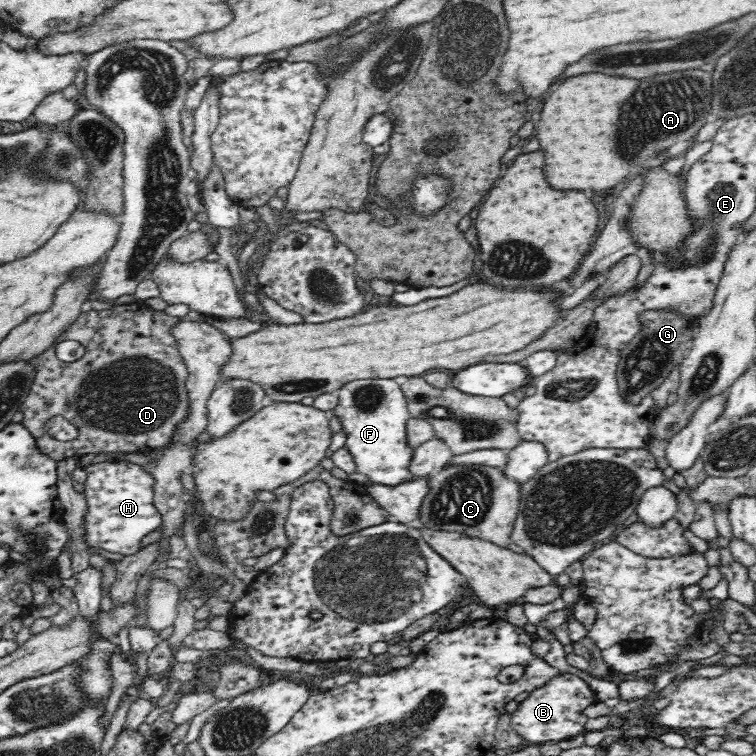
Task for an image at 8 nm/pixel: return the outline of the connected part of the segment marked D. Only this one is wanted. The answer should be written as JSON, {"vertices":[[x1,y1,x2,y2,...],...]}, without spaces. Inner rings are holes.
{"vertices":[[136,301,134,303,123,305,113,304,110,308,101,311,94,311,91,308,87,308,82,314,80,314,80,318,78,318,68,330,62,332,62,334,54,340,54,343,40,354,41,363,36,366,36,380,34,380,34,384,32,384,32,388,30,388,30,394,28,394,26,400,24,400,24,404,20,406,20,410,24,412,22,423,24,423,24,426,30,430,32,435,34,435,34,438,36,438,38,449,40,449,42,453,46,453,46,455,53,458,55,461,66,457,76,457,79,459,85,454,104,454,107,452,138,452,148,454,154,450,160,450,170,440,176,424,187,415,188,395,185,382,188,371,185,367,185,362,179,354,176,339,172,337,172,327,178,321,182,321,183,319,184,318,164,315,162,311,150,309,144,302,138,303],[138,320,148,320,148,336,146,336,146,338,142,338,142,330,140,330,140,332,130,332,132,328,138,328],[67,340,79,342,85,348,84,355,77,361,66,363,56,357,56,345],[53,416,63,416,66,420,69,420,74,424,74,426,78,428,79,437,73,441,59,441,54,439,51,435,48,435,46,428,44,428,44,424,46,424,46,422,48,422]]}

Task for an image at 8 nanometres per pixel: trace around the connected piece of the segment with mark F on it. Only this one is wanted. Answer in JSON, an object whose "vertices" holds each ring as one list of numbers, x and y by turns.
{"vertices":[[394,379,354,380,350,384,344,384,336,393,338,406,331,413,336,413,341,418,342,430,347,434,345,445,353,456,355,472,364,475,374,485,398,486,417,480,410,471,415,448,410,447,406,432,406,424,411,416,399,384]]}

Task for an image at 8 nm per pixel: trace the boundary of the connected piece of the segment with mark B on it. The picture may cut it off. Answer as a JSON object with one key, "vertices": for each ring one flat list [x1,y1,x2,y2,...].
{"vertices":[[550,671,548,676,534,684,529,693,528,698,520,702,518,709,511,714,511,726,522,739,540,745,558,743,587,732,586,723,589,719,584,716,584,710,598,702,598,699,585,682,584,676,576,671]]}

